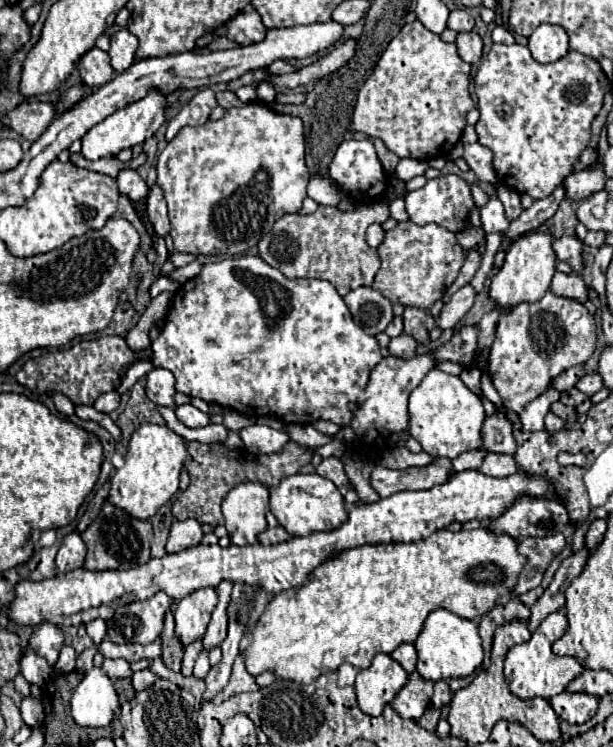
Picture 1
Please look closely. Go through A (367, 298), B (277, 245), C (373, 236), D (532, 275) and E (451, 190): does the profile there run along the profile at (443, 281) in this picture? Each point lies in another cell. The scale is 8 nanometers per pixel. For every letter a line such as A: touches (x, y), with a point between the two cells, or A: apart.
A: touches (381, 293)
B: touches (378, 267)
C: touches (382, 241)
D: apart
E: touches (435, 223)

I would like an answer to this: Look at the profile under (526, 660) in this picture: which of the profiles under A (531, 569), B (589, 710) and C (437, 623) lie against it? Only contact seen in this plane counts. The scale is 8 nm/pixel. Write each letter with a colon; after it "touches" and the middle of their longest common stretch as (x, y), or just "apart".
A: apart
B: touches (558, 694)
C: apart

